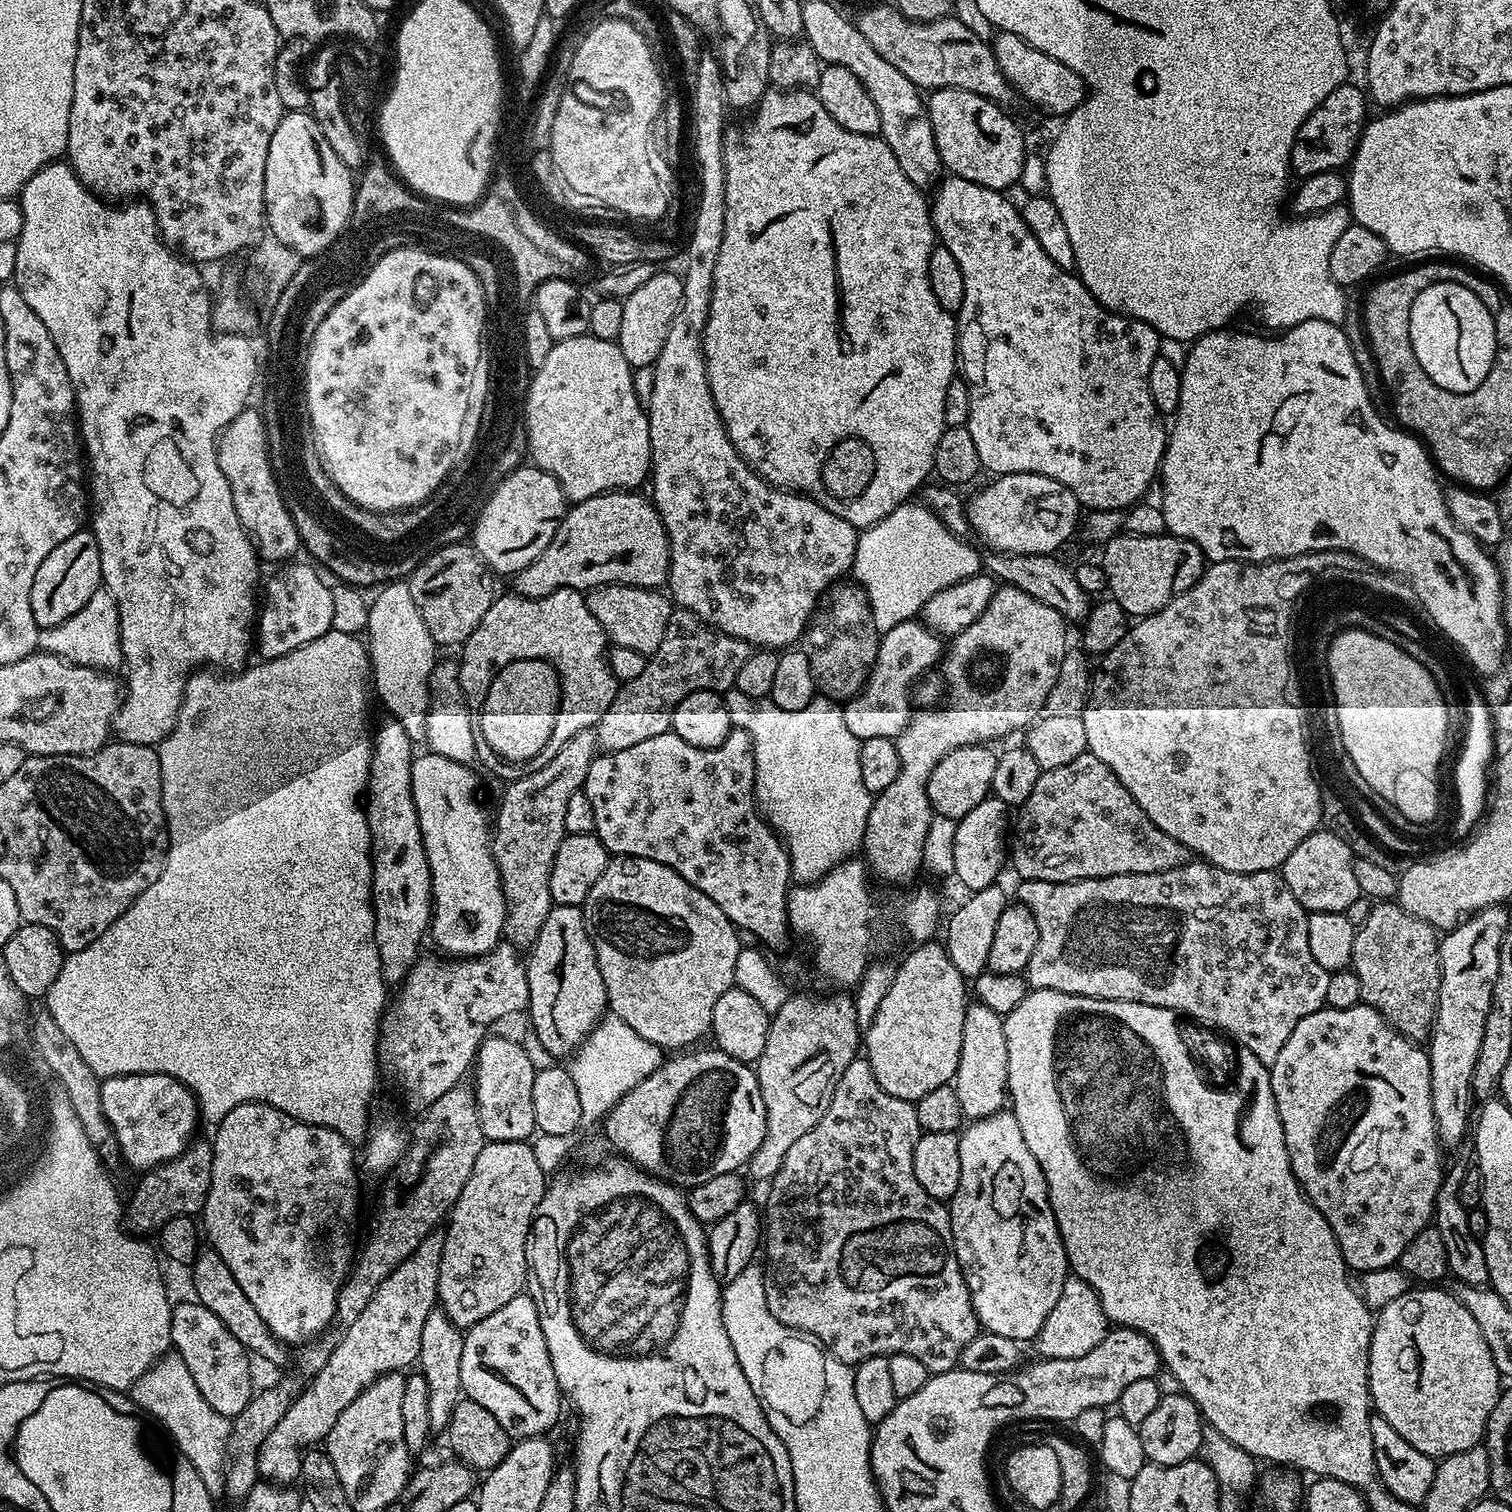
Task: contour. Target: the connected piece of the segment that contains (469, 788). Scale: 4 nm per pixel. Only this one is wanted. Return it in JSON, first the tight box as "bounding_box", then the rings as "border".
{"bounding_box":[412,751,508,958],"border":[[[425,751],[424,756],[417,755],[412,762],[412,793],[414,794],[414,806],[418,810],[418,826],[422,830],[422,842],[424,843],[424,849],[426,850],[426,862],[430,862],[430,878],[432,879],[432,923],[430,925],[430,940],[433,940],[438,947],[441,948],[441,953],[447,954],[452,958],[471,958],[474,956],[485,956],[491,948],[495,948],[497,944],[501,943],[502,937],[504,936],[504,923],[508,917],[508,900],[504,896],[503,886],[500,882],[498,866],[495,862],[495,856],[492,853],[492,837],[493,829],[490,827],[490,816],[484,813],[484,808],[480,805],[480,796],[476,793],[476,776],[471,771],[473,770],[469,765],[463,764],[462,762],[454,762],[450,758],[442,758],[442,754],[437,752]]]}

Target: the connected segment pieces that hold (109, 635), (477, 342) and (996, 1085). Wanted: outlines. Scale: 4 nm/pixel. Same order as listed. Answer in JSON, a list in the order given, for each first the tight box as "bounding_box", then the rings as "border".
[{"bounding_box":[38,586,124,670],"border":[[[101,586],[94,594],[90,594],[90,602],[86,602],[82,610],[66,618],[66,622],[53,628],[40,629],[38,648],[41,652],[53,652],[78,666],[101,670],[116,670],[112,669],[116,667],[119,669],[124,662],[120,645],[120,619],[118,606],[107,588]]]},{"bounding_box":[302,246,488,513],"border":[[[403,246],[386,253],[372,265],[332,310],[319,317],[318,323],[311,329],[307,359],[302,364],[302,399],[307,404],[313,446],[316,448],[316,457],[324,468],[324,474],[357,506],[378,513],[399,513],[401,510],[413,509],[416,505],[423,504],[424,500],[435,494],[436,488],[444,483],[456,468],[452,456],[455,455],[460,424],[463,423],[467,409],[468,385],[471,384],[472,374],[482,369],[480,355],[483,357],[486,352],[488,310],[482,282],[470,264],[465,264],[463,260],[457,260],[454,256],[441,254],[436,250],[427,251]]]},{"bounding_box":[954,1002,1008,1120],"border":[[[972,1002],[965,1007],[962,1022],[962,1054],[954,1087],[962,1114],[969,1120],[981,1120],[1005,1107],[1008,1096],[1008,1055],[1004,1017],[988,1006]]]}]

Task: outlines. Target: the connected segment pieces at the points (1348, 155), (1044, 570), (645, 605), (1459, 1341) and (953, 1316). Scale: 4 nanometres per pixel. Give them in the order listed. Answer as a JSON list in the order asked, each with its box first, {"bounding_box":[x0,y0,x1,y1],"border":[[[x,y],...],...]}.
[{"bounding_box":[1291,82,1370,177],"border":[[[1352,82],[1338,86],[1338,90],[1330,90],[1326,98],[1302,122],[1292,147],[1291,171],[1297,177],[1313,176],[1319,172],[1335,172],[1343,169],[1351,161],[1364,125],[1369,119],[1370,100],[1363,87],[1355,88]]]},{"bounding_box":[983,551,1090,622],"border":[[[989,551],[987,555],[983,557],[983,567],[1001,585],[1017,588],[1038,598],[1038,602],[1046,602],[1046,606],[1054,606],[1054,610],[1058,610],[1058,614],[1062,614],[1065,621],[1080,622],[1087,617],[1090,611],[1089,593],[1084,592],[1082,586],[1078,586],[1075,571],[1071,567],[1067,568],[1062,561],[1056,560],[1055,555],[1016,553],[1004,555],[1003,552],[996,551]]]},{"bounding_box":[586,584,674,658],"border":[[[607,584],[601,588],[591,589],[586,599],[590,606],[590,614],[598,618],[602,630],[615,646],[627,646],[630,650],[638,650],[638,654],[647,658],[654,654],[654,650],[658,650],[658,646],[662,646],[665,636],[669,633],[668,623],[674,604],[663,591]]]},{"bounding_box":[1368,1286,1502,1458],"border":[[[1416,1286],[1398,1298],[1394,1298],[1394,1302],[1390,1302],[1385,1308],[1381,1308],[1375,1313],[1370,1350],[1368,1351],[1370,1404],[1382,1418],[1386,1418],[1386,1422],[1390,1422],[1390,1426],[1394,1426],[1394,1430],[1398,1430],[1398,1434],[1402,1434],[1402,1438],[1406,1438],[1406,1442],[1410,1442],[1410,1446],[1414,1446],[1414,1450],[1422,1450],[1422,1454],[1433,1458],[1443,1458],[1477,1447],[1485,1439],[1488,1431],[1488,1419],[1498,1402],[1501,1391],[1502,1377],[1494,1358],[1490,1354],[1490,1346],[1486,1342],[1478,1322],[1474,1322],[1474,1314],[1470,1314],[1468,1307],[1460,1301],[1459,1295],[1452,1293],[1451,1296],[1450,1293],[1443,1292],[1440,1286]]]},{"bounding_box":[762,1058,981,1373],"border":[[[857,1058],[850,1062],[850,1066],[846,1066],[846,1071],[842,1073],[842,1078],[838,1078],[838,1086],[834,1086],[834,1098],[830,1098],[830,1106],[826,1106],[826,1114],[822,1114],[822,1118],[818,1122],[818,1126],[814,1126],[814,1130],[809,1130],[806,1134],[802,1134],[802,1138],[798,1138],[798,1142],[794,1142],[794,1146],[790,1146],[790,1151],[786,1153],[786,1158],[782,1158],[782,1166],[778,1170],[778,1174],[773,1176],[770,1181],[772,1189],[768,1192],[768,1212],[766,1208],[766,1235],[762,1240],[762,1256],[768,1261],[763,1261],[764,1269],[764,1293],[766,1294],[766,1306],[770,1306],[770,1314],[774,1314],[774,1318],[778,1318],[778,1322],[782,1322],[788,1328],[794,1328],[801,1334],[807,1334],[811,1339],[821,1343],[827,1348],[828,1353],[835,1360],[841,1360],[843,1364],[855,1366],[861,1364],[866,1358],[874,1358],[875,1356],[893,1356],[894,1354],[910,1354],[910,1358],[918,1358],[918,1362],[922,1362],[922,1366],[928,1368],[929,1373],[950,1372],[957,1367],[960,1362],[960,1355],[966,1346],[966,1342],[970,1342],[970,1338],[974,1338],[977,1332],[981,1331],[980,1320],[974,1314],[972,1309],[972,1299],[970,1298],[970,1290],[964,1281],[964,1275],[960,1269],[960,1263],[956,1257],[956,1251],[952,1245],[952,1223],[950,1222],[950,1214],[948,1213],[948,1204],[943,1200],[936,1200],[930,1194],[926,1194],[926,1190],[922,1190],[922,1186],[918,1182],[918,1178],[914,1178],[914,1146],[920,1137],[920,1127],[918,1126],[918,1114],[916,1113],[916,1105],[911,1100],[903,1100],[902,1098],[894,1098],[894,1094],[886,1094],[886,1090],[882,1090],[882,1086],[878,1086],[878,1078],[874,1078],[874,1070],[870,1066],[867,1058]]]}]

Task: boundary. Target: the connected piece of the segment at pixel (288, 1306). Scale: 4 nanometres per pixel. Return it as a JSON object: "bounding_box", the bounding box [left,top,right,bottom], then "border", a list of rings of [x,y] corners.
{"bounding_box":[202,1104,360,1346],"border":[[[243,1104],[242,1106],[234,1106],[234,1110],[230,1110],[230,1114],[226,1114],[226,1118],[222,1118],[215,1125],[216,1137],[211,1137],[212,1146],[212,1169],[210,1170],[210,1194],[204,1203],[202,1213],[202,1228],[206,1233],[206,1240],[210,1247],[222,1258],[222,1262],[226,1262],[226,1266],[230,1266],[230,1274],[234,1274],[234,1278],[238,1278],[238,1286],[242,1286],[242,1294],[246,1294],[246,1298],[250,1298],[250,1303],[254,1305],[254,1310],[258,1310],[258,1315],[262,1317],[262,1322],[266,1322],[266,1326],[270,1330],[270,1334],[274,1338],[278,1338],[285,1346],[303,1346],[310,1340],[315,1340],[321,1332],[325,1331],[336,1319],[336,1299],[340,1294],[340,1288],[344,1285],[348,1278],[348,1273],[354,1264],[354,1252],[352,1256],[352,1236],[348,1233],[348,1219],[356,1212],[356,1199],[359,1198],[360,1192],[356,1189],[356,1168],[358,1172],[358,1156],[352,1153],[353,1145],[346,1138],[342,1138],[342,1134],[338,1134],[333,1128],[323,1128],[322,1126],[314,1126],[302,1122],[298,1118],[290,1118],[290,1114],[286,1114],[282,1110],[278,1110],[269,1104]]]}

